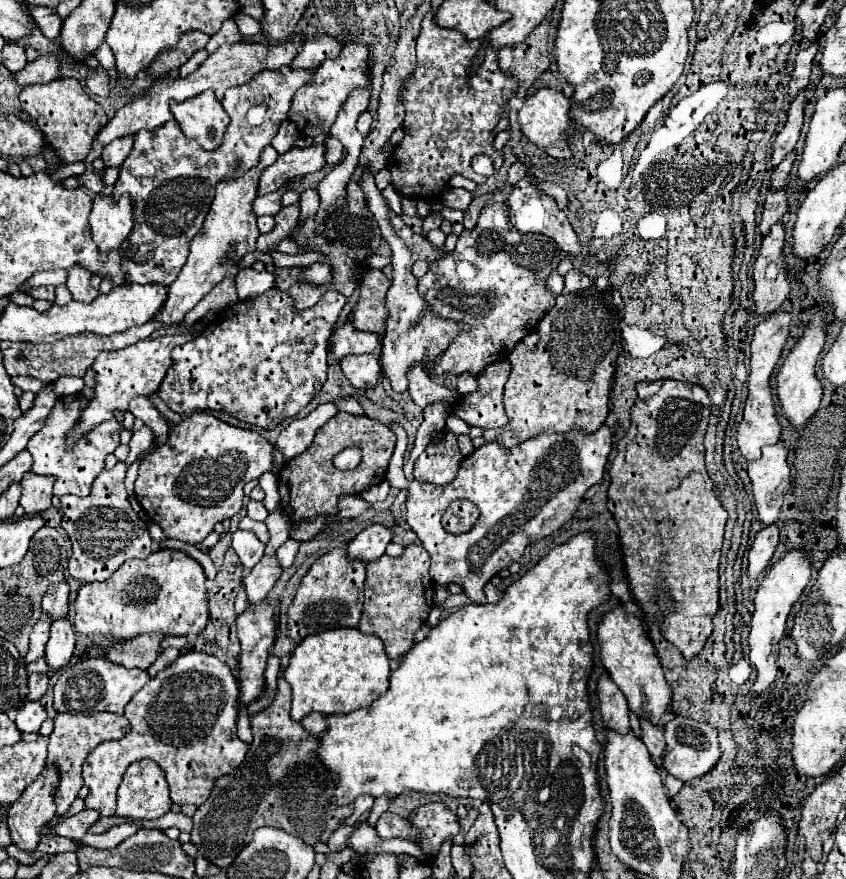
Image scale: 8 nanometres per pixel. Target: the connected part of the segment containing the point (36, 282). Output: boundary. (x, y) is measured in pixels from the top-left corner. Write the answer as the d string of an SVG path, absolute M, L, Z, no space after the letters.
M44 271L44 273L34 273L32 281L24 281L18 291L24 291L26 287L40 287L40 285L52 285L52 287L58 287L66 283L66 271Z

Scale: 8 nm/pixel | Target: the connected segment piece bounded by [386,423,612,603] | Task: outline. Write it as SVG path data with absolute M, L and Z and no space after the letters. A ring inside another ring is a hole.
M398 423L392 425L392 431L398 435L398 443L390 459L386 479L390 481L392 487L408 491L406 521L416 531L418 539L422 541L422 547L432 557L430 577L436 585L450 585L450 583L460 585L462 591L468 595L468 599L474 603L486 603L486 597L482 591L484 585L501 570L508 569L514 561L518 561L528 543L548 537L550 533L558 531L568 519L572 519L574 511L584 499L584 493L592 485L602 481L608 453L612 451L612 431L608 425L602 425L594 433L586 433L582 429L572 429L570 433L540 433L538 437L532 437L512 449L506 449L504 445L498 445L496 441L488 441L462 461L460 471L450 485L438 487L438 485L426 485L422 481L404 477L402 463L404 463L404 451L408 443L406 431ZM454 499L470 499L480 509L478 523L472 527L472 531L464 535L450 535L440 525L444 511Z

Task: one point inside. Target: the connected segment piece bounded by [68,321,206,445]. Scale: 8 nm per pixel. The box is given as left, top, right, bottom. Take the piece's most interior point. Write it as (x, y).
(136, 370)

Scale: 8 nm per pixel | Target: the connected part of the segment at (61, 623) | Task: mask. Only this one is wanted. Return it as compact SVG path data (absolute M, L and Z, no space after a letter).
M68 617L54 619L52 629L50 629L50 641L46 643L46 661L52 669L50 673L58 671L70 661L74 643L76 643L76 637L74 637L74 627L70 619Z

